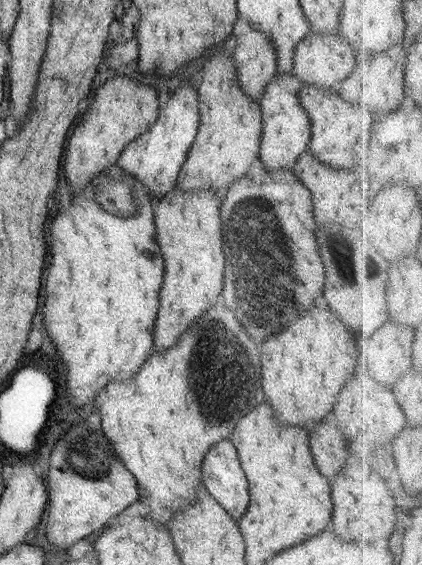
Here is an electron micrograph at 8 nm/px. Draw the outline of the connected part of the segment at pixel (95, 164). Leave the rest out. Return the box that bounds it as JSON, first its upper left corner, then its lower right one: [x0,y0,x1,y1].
[63,71,159,192]

